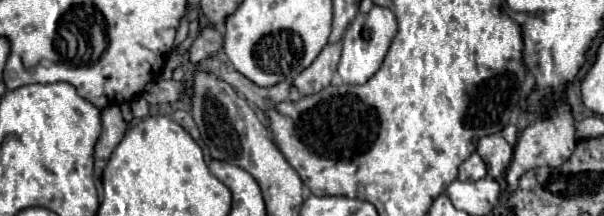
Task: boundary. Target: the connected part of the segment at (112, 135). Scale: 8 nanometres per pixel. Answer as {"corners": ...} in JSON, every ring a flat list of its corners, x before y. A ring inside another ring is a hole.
{"corners":[[108,106,102,110,102,134,94,148,94,172,100,176,108,156,112,154,112,148,120,144,122,136,126,132,126,122,122,118,122,112,118,106]]}

